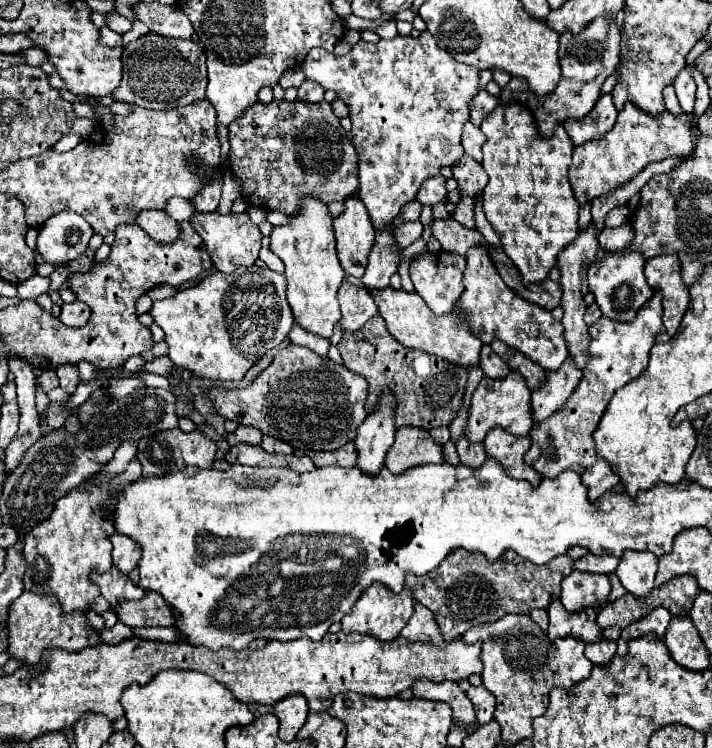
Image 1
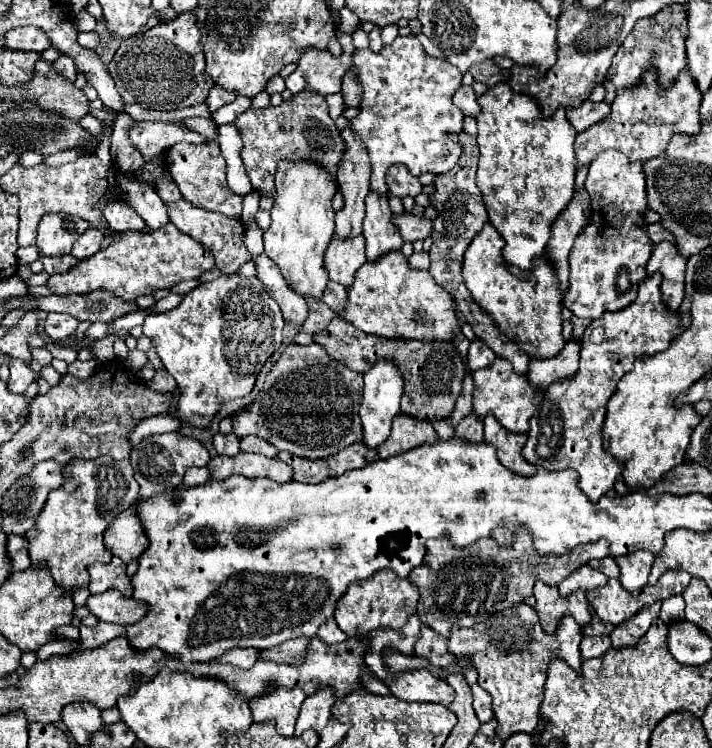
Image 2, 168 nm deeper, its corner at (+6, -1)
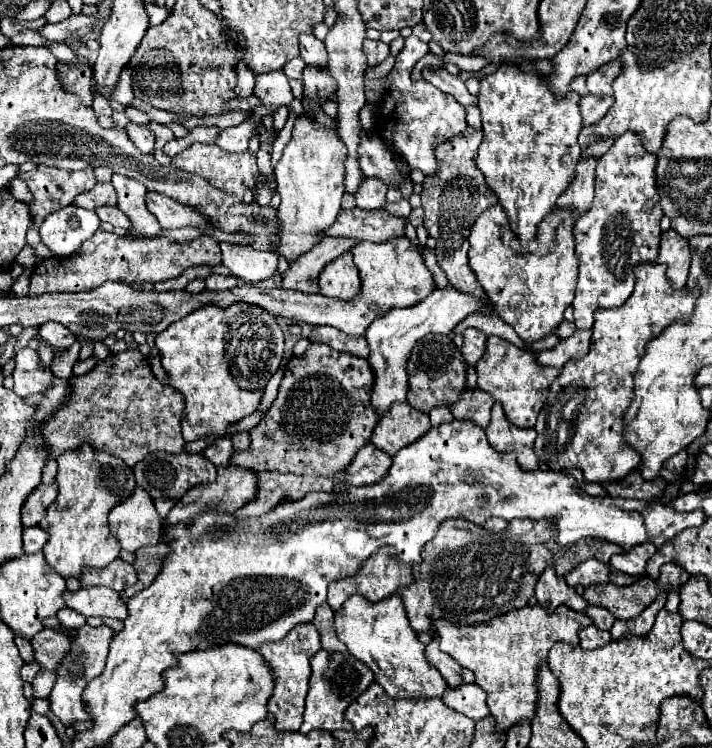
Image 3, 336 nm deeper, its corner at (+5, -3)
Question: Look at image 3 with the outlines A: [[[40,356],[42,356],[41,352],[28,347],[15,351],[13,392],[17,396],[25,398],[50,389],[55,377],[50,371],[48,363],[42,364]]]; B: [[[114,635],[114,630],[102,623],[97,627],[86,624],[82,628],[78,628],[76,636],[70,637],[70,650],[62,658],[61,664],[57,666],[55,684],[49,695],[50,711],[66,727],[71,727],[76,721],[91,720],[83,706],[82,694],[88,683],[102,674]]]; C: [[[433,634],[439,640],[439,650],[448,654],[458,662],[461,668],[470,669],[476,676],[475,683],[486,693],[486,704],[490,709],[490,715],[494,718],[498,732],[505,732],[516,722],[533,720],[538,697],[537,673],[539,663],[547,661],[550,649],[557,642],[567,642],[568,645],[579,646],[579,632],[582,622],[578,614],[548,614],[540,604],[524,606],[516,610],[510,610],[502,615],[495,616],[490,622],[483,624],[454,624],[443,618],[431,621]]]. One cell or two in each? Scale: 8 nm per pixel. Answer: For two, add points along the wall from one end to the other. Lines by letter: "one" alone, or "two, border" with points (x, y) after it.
A: one
B: one
C: one

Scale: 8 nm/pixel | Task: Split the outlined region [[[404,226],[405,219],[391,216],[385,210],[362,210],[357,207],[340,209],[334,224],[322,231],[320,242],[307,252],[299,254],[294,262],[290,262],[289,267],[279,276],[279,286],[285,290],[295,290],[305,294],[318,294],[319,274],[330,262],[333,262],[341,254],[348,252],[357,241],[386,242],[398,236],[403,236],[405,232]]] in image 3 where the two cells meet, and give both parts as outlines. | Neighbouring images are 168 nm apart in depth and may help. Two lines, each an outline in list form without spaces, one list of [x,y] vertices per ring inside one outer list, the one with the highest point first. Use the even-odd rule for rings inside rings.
[[[340,209],[332,226],[321,237],[351,238],[354,241],[386,242],[405,232],[405,219],[391,216],[385,210]]]
[[[321,237],[320,242],[290,262],[279,277],[279,286],[305,294],[318,294],[318,277],[330,262],[348,252],[357,241],[351,238]]]

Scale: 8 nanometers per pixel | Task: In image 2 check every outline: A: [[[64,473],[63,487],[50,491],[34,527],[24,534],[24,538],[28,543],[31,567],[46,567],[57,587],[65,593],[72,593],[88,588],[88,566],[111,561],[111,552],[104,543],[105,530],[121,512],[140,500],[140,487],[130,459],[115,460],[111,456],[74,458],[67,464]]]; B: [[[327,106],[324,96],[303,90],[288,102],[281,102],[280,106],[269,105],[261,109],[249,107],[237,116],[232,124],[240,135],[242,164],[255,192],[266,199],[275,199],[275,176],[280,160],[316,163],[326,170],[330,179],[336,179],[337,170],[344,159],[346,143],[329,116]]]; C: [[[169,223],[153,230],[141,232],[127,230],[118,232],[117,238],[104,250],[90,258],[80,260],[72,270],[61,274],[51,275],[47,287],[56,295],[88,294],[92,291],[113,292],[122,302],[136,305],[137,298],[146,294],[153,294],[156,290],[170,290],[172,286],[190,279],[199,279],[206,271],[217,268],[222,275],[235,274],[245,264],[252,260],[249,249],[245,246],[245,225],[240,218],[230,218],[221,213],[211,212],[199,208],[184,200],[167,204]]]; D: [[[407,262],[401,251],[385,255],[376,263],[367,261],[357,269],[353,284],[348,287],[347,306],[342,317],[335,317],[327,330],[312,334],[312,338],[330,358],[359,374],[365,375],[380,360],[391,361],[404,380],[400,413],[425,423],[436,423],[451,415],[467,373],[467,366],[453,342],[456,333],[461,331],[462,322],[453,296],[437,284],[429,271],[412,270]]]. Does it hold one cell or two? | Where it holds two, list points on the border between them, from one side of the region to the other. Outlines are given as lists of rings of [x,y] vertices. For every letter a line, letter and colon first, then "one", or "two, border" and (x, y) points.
A: one
B: one
C: two, border (169, 221), (199, 242), (212, 256), (214, 266)
D: two, border (341, 318), (349, 320), (363, 331), (386, 338), (452, 342)

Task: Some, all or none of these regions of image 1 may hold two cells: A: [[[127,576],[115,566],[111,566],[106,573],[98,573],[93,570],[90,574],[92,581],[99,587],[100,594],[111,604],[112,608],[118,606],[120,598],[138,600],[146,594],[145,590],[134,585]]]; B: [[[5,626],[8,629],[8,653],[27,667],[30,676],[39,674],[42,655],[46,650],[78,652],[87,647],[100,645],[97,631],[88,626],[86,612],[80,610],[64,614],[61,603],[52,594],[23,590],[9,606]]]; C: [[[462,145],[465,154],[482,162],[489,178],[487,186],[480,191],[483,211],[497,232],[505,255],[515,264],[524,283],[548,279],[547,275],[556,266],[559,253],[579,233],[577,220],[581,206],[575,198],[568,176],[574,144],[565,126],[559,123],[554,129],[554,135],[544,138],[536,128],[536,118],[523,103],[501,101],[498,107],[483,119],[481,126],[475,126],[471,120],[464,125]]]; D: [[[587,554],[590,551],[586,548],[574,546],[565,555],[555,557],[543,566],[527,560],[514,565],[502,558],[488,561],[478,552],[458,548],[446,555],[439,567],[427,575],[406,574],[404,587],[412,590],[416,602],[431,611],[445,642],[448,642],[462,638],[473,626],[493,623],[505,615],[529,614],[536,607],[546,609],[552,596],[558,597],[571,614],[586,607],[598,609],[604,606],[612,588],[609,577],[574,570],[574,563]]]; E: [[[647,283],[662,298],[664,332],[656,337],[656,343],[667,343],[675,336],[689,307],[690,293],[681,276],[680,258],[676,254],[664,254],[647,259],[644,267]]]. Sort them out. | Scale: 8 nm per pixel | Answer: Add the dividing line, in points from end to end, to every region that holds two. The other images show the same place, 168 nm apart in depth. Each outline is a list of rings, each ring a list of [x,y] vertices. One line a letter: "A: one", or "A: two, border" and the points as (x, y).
A: one
B: one
C: two, border (480, 126), (480, 130), (485, 135), (485, 141), (481, 145), (482, 161)
D: two, border (574, 570), (560, 582), (558, 596)
E: one

